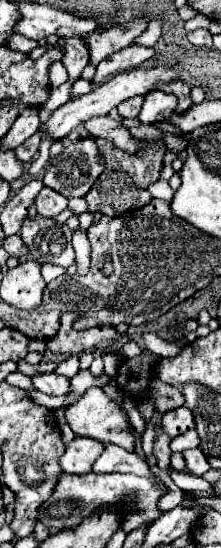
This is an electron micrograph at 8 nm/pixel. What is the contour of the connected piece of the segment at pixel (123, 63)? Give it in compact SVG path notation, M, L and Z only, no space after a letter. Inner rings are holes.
M131 45L127 49L121 49L117 53L113 53L111 57L105 57L99 65L97 65L97 73L93 83L99 85L103 83L107 77L119 73L119 71L127 71L133 69L137 65L141 65L143 61L151 59L155 55L155 51L151 47L141 47L141 45Z

